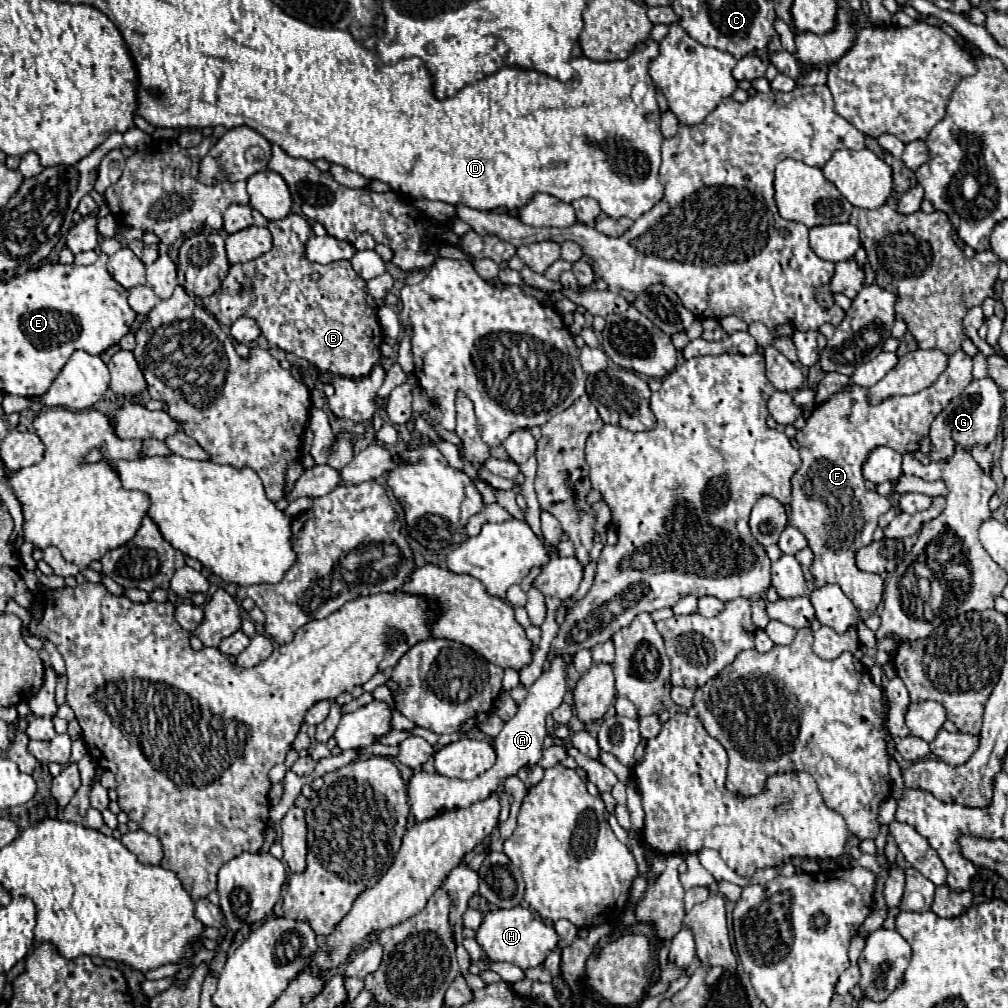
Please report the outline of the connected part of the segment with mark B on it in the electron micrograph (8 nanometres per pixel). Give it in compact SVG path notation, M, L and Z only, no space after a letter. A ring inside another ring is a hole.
M289 214L283 220L271 220L267 228L273 234L273 248L261 258L233 264L223 286L203 300L205 310L223 326L231 326L241 316L253 318L271 346L279 346L319 370L349 378L369 374L381 360L383 330L365 280L347 260L323 266L305 258L305 242L311 234L305 216ZM311 274L319 274L319 280L313 280Z

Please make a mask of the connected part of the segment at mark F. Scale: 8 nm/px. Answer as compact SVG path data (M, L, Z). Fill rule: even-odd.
M957 350L951 360L947 370L937 378L935 384L929 388L911 394L911 396L889 396L879 404L869 402L867 388L863 386L845 386L843 390L835 392L827 402L815 406L813 414L807 418L807 424L797 430L795 440L801 444L799 454L801 454L801 466L791 478L791 508L789 508L789 524L801 530L801 534L807 538L809 548L813 550L813 563L811 566L811 576L813 576L816 587L825 584L838 584L849 596L849 600L857 606L861 612L875 612L879 602L883 600L884 580L878 574L865 574L856 567L855 552L861 546L867 546L873 542L873 532L877 528L877 520L881 514L885 514L891 508L889 498L871 492L865 488L865 480L861 476L861 464L867 460L867 454L879 446L887 444L890 448L897 450L899 454L913 454L919 450L919 442L929 434L929 426L933 418L955 398L959 396L965 386L973 380L971 376L971 366L973 358L965 354L963 350Z

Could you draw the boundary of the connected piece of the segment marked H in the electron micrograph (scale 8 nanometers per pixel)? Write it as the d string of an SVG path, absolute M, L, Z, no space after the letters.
M515 906L509 910L495 910L489 912L477 930L477 942L483 946L485 954L493 962L511 962L519 966L521 970L535 968L545 962L547 954L557 948L559 936L553 926L547 926L537 914L533 914L529 908Z

